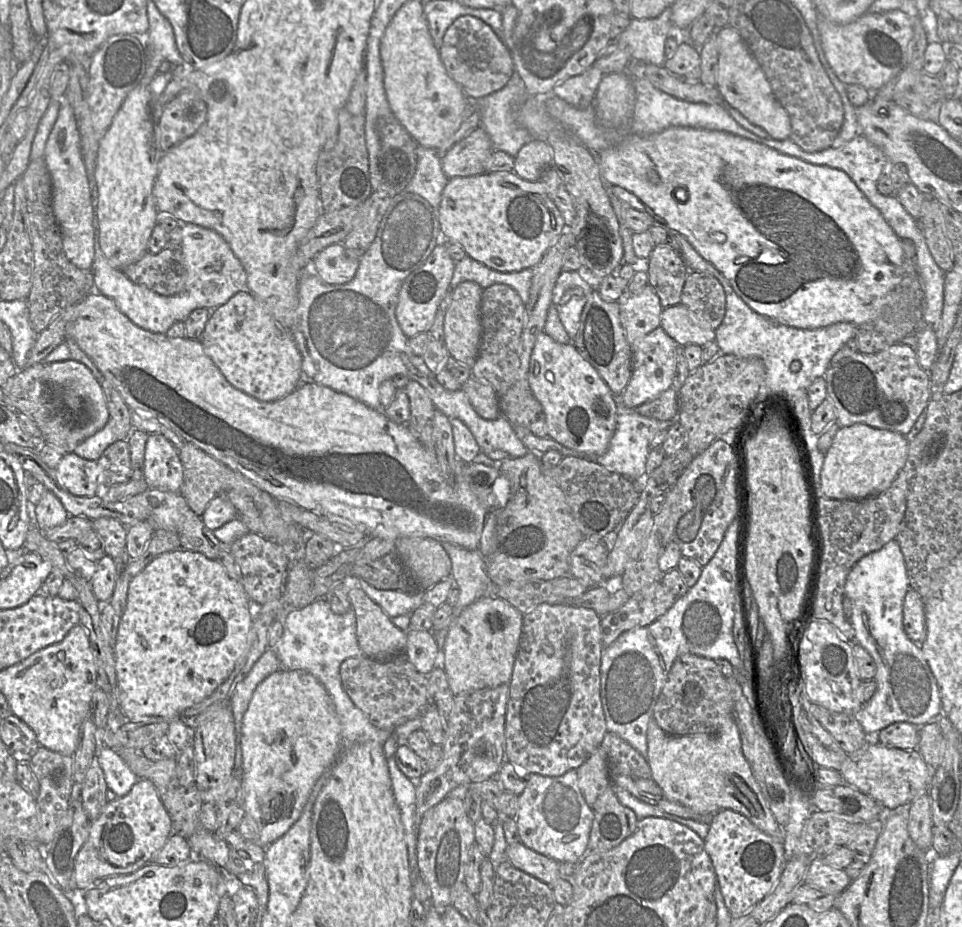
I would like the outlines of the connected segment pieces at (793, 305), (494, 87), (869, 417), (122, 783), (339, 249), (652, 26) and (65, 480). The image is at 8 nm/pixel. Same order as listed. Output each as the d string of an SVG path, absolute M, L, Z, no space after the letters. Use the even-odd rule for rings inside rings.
M679 126L648 136L629 135L619 144L593 152L593 155L603 181L625 205L649 214L655 225L681 233L699 255L727 279L752 310L776 323L800 329L818 329L840 322L852 323L858 327L870 325L887 304L889 294L900 284L904 276L917 275L915 259L905 254L903 241L896 236L878 209L842 170L814 165L734 134Z
M472 15L460 16L449 26L439 53L447 72L460 85L468 99L479 99L503 88L515 72L510 50L505 43L488 24Z
M903 343L890 344L876 354L858 351L832 365L824 377L841 427L866 424L906 435L931 400L929 372L919 366L915 347Z
M105 745L98 752L98 762L103 771L107 788L119 798L125 796L139 779L125 761Z
M333 244L322 250L313 260L312 271L331 285L350 282L359 266L359 259L349 254L343 244Z
M667 8L656 18L632 18L626 30L610 43L627 46L633 60L663 66L667 60L665 41L672 27L671 9Z
M74 452L63 455L55 475L58 484L73 495L91 497L101 492L97 461L81 458Z

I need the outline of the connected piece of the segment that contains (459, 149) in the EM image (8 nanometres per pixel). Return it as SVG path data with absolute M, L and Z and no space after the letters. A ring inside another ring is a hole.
M478 126L442 154L442 169L448 178L485 172L494 149L489 135Z

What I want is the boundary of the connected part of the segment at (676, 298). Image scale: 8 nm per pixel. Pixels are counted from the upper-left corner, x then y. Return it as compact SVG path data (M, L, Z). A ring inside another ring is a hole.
M655 245L647 260L648 284L657 293L663 308L680 303L690 272L682 255L668 246Z

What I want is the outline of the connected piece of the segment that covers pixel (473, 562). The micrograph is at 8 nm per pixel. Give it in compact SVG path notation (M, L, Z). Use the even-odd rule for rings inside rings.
M443 543L451 559L450 578L460 594L454 608L453 620L463 609L484 596L494 595L494 584L486 570L486 559L475 550L468 550L452 543Z

